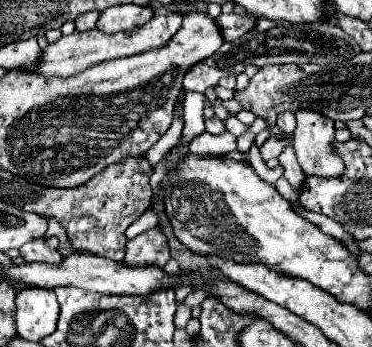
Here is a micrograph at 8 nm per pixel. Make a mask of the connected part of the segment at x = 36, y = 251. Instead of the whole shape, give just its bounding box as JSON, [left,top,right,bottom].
[20,239,60,263]

